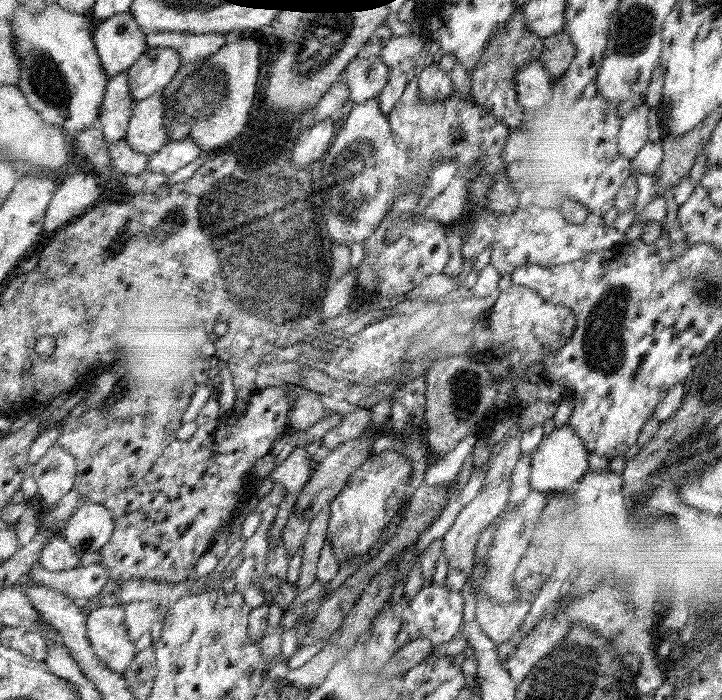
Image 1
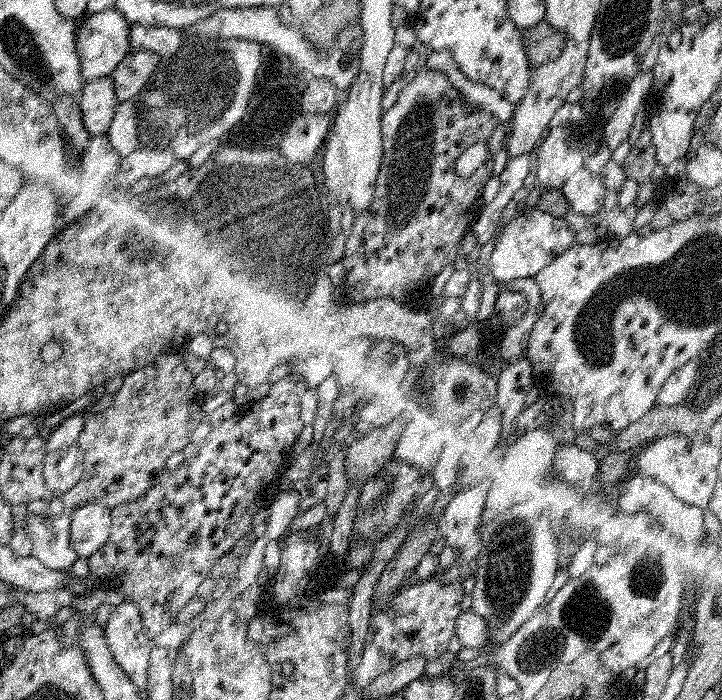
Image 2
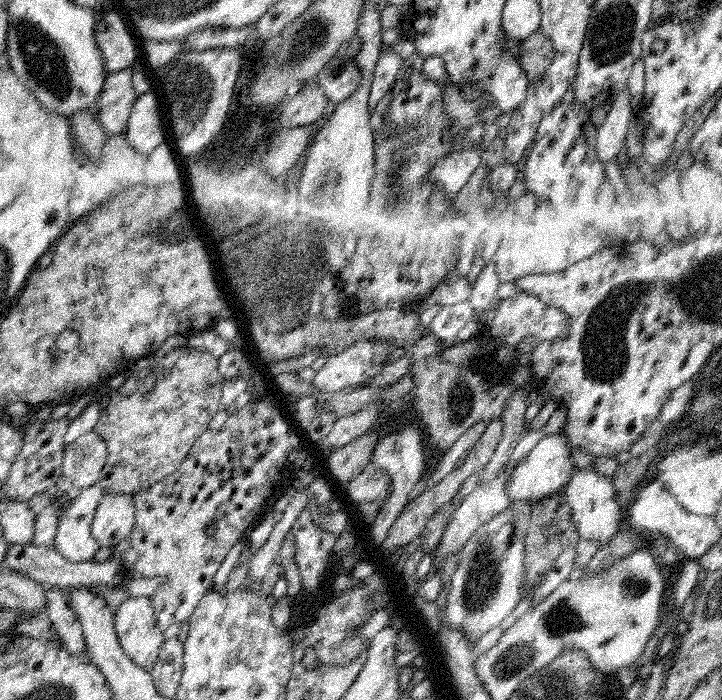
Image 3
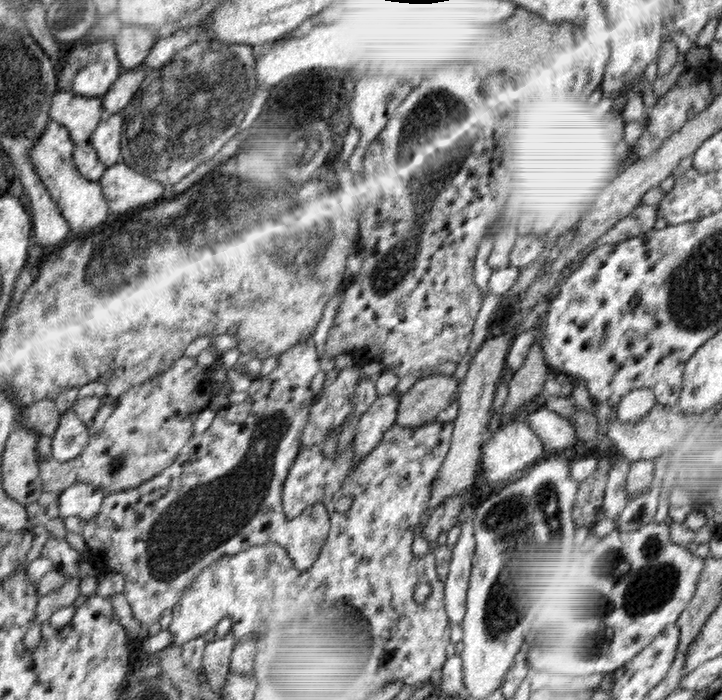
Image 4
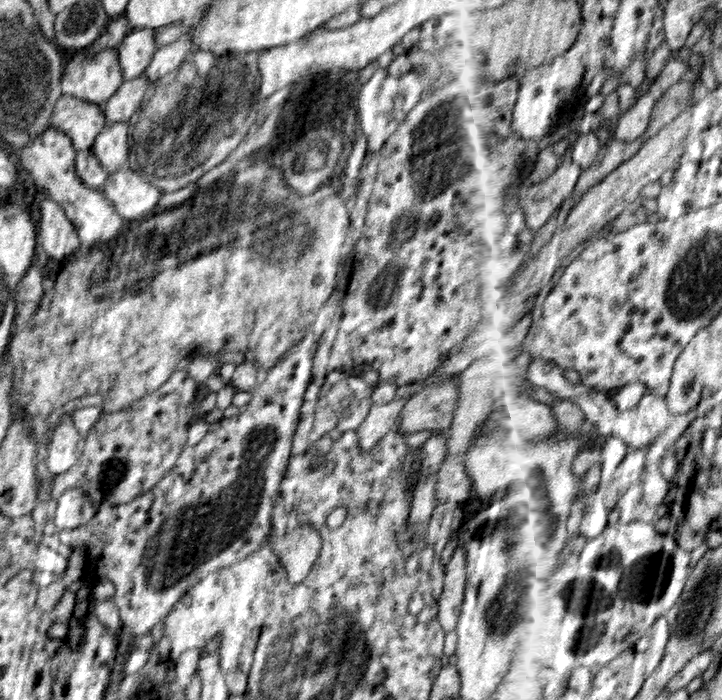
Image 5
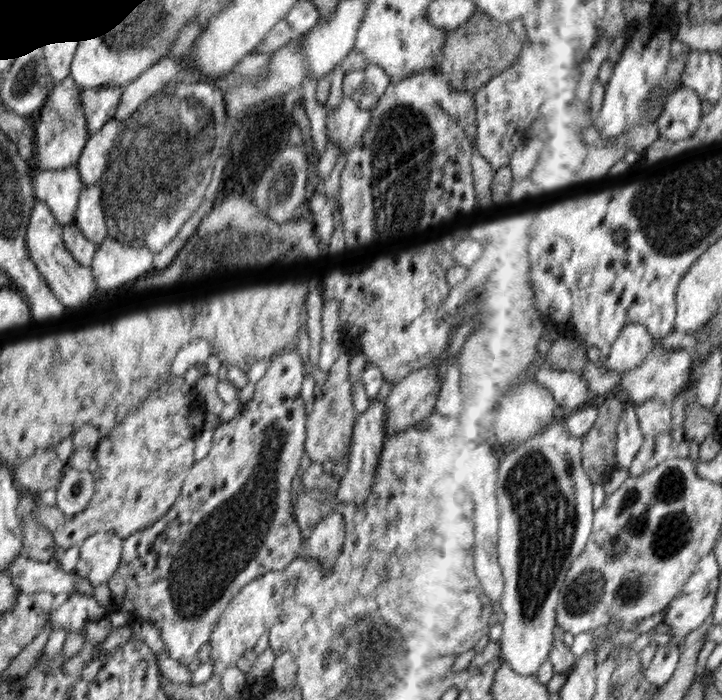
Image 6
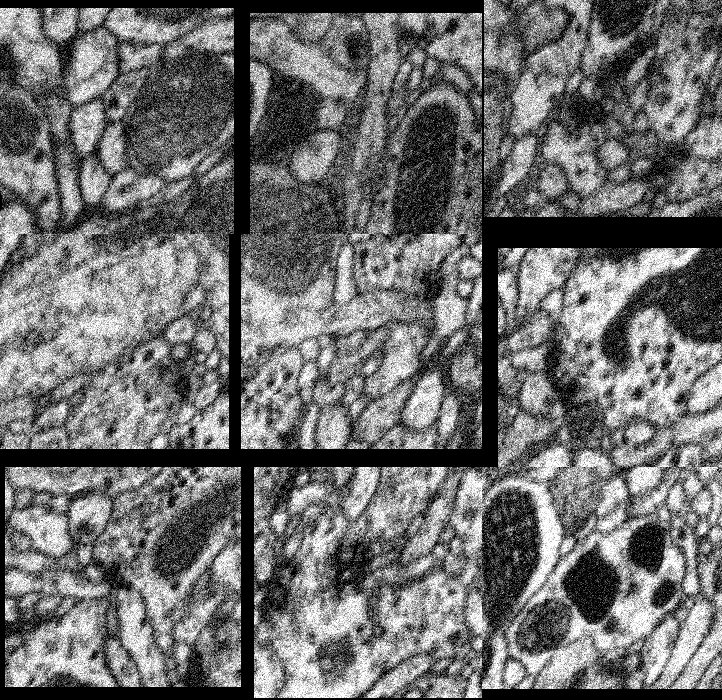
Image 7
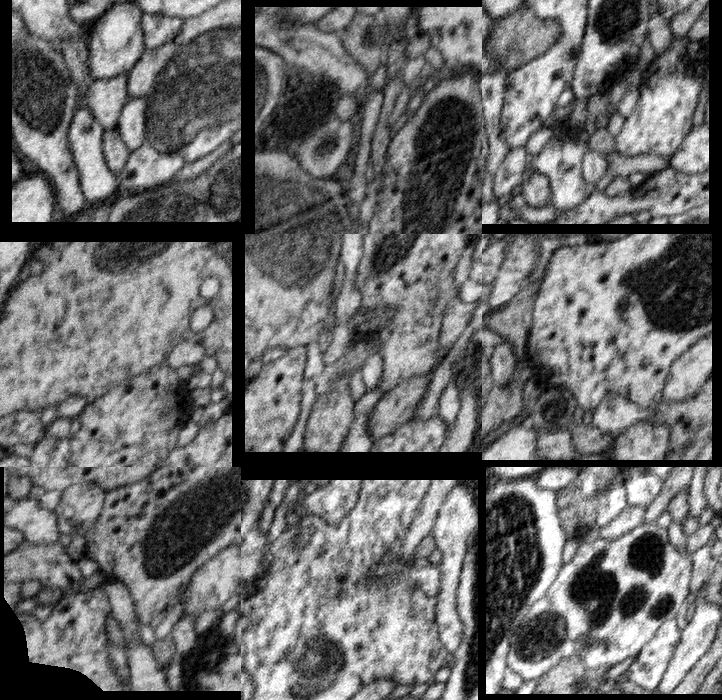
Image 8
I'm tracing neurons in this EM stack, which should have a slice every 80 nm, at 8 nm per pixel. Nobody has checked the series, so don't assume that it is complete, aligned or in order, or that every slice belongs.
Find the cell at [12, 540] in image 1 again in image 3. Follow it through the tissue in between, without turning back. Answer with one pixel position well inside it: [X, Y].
[19, 524]

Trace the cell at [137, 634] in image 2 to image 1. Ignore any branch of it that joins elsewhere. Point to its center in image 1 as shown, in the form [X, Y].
[106, 630]

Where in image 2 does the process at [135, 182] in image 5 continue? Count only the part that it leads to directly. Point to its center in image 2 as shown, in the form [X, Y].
[143, 163]

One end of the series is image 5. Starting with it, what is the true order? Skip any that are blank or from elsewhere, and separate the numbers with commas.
5, 4, 6, 8, 7, 2, 3, 1

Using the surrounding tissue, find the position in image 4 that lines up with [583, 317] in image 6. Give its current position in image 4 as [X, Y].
[591, 377]

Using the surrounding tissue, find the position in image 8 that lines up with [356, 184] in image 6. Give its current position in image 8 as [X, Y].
[398, 159]

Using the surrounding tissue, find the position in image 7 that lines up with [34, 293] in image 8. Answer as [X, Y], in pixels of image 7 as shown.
[29, 277]

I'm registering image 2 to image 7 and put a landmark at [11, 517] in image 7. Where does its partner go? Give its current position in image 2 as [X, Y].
[8, 525]

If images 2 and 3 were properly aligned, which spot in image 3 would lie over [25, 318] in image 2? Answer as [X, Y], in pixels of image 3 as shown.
[39, 308]

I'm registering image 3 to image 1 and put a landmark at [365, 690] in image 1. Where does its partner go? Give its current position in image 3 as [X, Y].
[406, 675]

